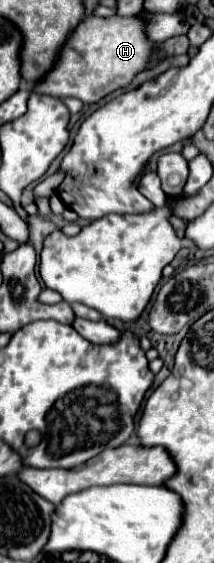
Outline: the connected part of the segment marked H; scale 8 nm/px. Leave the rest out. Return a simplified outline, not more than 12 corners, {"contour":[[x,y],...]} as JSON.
{"contour":[[85,16],[31,90],[95,104],[127,86],[153,48],[139,16]]}

